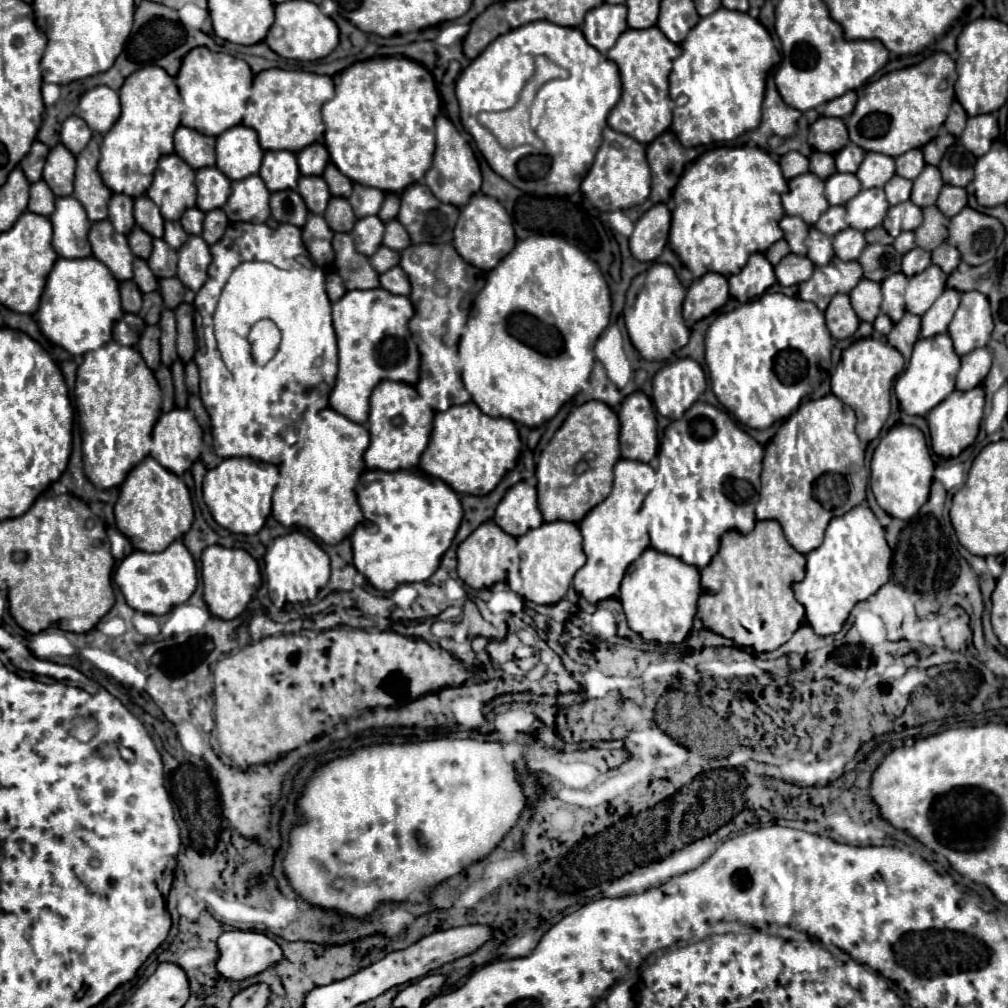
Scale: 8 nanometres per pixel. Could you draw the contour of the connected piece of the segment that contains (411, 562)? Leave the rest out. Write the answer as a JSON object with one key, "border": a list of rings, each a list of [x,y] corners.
{"border":[[[368,469],[360,475],[356,495],[366,523],[360,523],[350,535],[354,551],[354,567],[380,591],[392,591],[402,583],[426,581],[438,569],[440,557],[446,553],[460,527],[462,505],[458,493],[452,491],[452,487],[448,487],[442,479],[426,475],[420,469],[394,471],[394,473]]]}

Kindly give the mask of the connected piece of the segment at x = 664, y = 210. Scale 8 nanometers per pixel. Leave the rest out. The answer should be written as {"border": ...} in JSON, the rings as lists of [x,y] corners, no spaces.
{"border":[[[656,203],[634,225],[630,251],[638,261],[654,261],[668,243],[672,215],[664,203]]]}

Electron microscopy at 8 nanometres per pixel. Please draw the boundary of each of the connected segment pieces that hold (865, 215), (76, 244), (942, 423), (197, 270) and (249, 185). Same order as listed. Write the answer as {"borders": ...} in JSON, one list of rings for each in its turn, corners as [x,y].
{"borders":[[[[862,189],[856,197],[846,203],[846,219],[850,227],[860,231],[874,229],[886,217],[890,203],[884,189]]],[[[56,197],[56,211],[50,215],[54,227],[52,247],[60,257],[78,259],[90,255],[90,221],[80,201],[74,197]]],[[[974,387],[968,391],[952,391],[940,405],[936,405],[926,420],[930,427],[930,441],[932,441],[932,451],[940,457],[956,457],[960,455],[968,445],[974,443],[980,423],[984,417],[984,389]]],[[[190,235],[178,249],[178,279],[188,289],[198,291],[208,279],[206,269],[210,261],[212,255],[208,251],[208,243],[198,235]]],[[[250,175],[248,179],[232,181],[232,193],[222,209],[232,223],[236,221],[264,223],[270,217],[268,199],[270,191],[264,187],[260,175]]]]}

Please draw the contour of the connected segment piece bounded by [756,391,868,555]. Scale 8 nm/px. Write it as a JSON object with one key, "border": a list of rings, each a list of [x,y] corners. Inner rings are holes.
{"border":[[[830,391],[820,399],[802,403],[798,411],[780,425],[774,439],[765,446],[756,517],[776,519],[782,525],[788,543],[804,555],[822,543],[826,525],[832,517],[850,511],[866,499],[868,471],[864,469],[864,443],[858,439],[854,429],[856,423],[858,418],[854,411]],[[824,473],[840,473],[846,477],[848,497],[844,507],[824,509],[822,503],[814,497],[814,483]]]}

